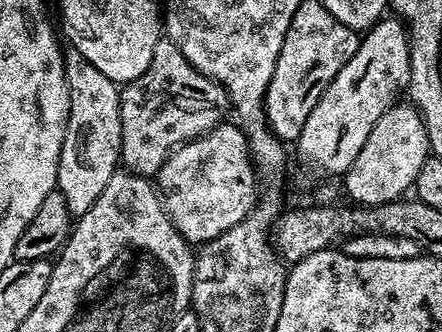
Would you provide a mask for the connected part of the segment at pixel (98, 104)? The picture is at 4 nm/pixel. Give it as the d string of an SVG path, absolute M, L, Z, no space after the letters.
M70 50L65 53L64 59L70 105L64 130L64 146L60 150L56 191L64 194L64 202L68 202L71 217L77 218L92 210L92 202L100 198L104 186L108 186L108 178L112 178L112 174L120 168L120 88L107 75L100 74L83 54Z

